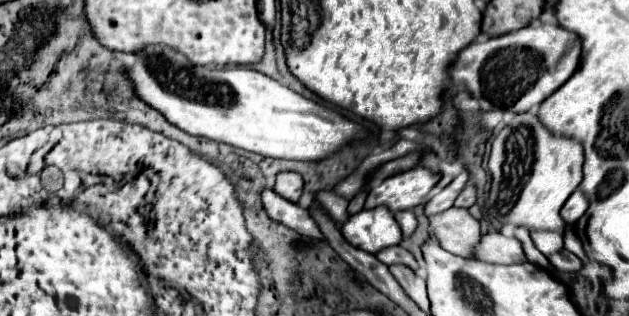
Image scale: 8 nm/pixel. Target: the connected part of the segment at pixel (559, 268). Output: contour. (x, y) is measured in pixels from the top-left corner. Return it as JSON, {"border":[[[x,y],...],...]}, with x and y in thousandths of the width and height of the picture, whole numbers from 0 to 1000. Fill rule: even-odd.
{"border":[[[878,804],[871,823],[884,867],[909,867],[922,854],[922,823],[913,804]]]}

